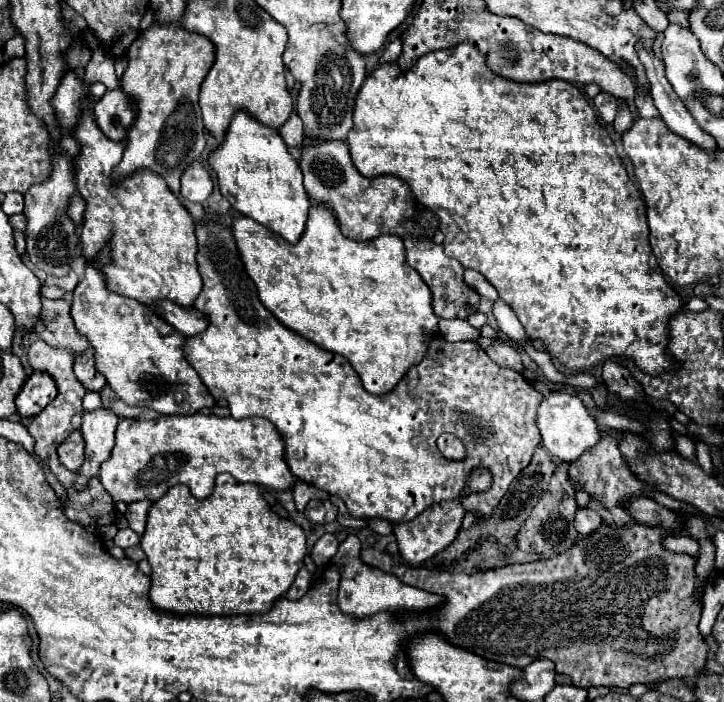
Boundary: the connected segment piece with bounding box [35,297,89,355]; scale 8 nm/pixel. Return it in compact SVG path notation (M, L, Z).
M43 297L41 315L43 315L43 321L35 329L35 333L47 345L59 347L59 349L69 349L75 355L83 353L89 347L89 343L77 333L77 329L73 325L73 319L69 313L69 301L65 301L65 299L51 301L51 299Z

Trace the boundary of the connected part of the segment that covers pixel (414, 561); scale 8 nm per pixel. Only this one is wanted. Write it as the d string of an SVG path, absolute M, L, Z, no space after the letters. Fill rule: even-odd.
M437 503L437 507L429 507L427 511L423 511L423 515L419 515L419 519L413 519L411 523L393 525L399 553L405 559L405 563L417 567L431 559L433 555L437 555L439 551L443 551L457 537L463 515L465 511L463 507L459 507L459 503Z

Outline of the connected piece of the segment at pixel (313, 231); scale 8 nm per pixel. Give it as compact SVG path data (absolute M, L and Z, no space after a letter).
M313 203L311 209L309 209L309 219L307 219L307 225L305 225L305 231L301 235L301 239L291 245L287 243L281 235L273 233L271 229L259 225L257 221L249 219L249 217L237 217L231 225L231 231L233 231L233 239L235 239L235 245L237 245L237 251L239 251L239 257L243 261L243 267L245 267L245 273L251 277L251 281L255 283L257 287L257 293L259 293L259 301L285 325L289 327L291 331L295 331L297 335L305 337L307 341L315 343L317 347L325 349L325 351L331 351L331 353L339 353L341 357L349 359L351 367L357 371L357 375L361 377L363 381L363 387L371 393L385 393L387 389L395 387L395 383L401 379L401 375L405 375L407 367L411 367L411 363L419 363L419 357L425 355L425 343L429 343L431 335L437 333L437 317L431 309L431 291L429 287L425 285L425 281L419 277L419 273L415 273L415 269L411 269L407 263L405 263L405 247L403 247L403 241L401 237L395 237L392 234L383 234L375 239L367 241L367 243L355 243L351 239L347 239L341 231L339 231L339 223L331 211L331 207L327 203Z

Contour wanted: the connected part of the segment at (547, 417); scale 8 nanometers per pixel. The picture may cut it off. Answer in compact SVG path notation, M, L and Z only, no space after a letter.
M551 391L549 395L543 397L539 409L537 409L537 429L541 433L541 441L543 447L555 455L561 461L575 461L579 459L579 455L595 445L599 441L599 429L595 419L591 417L591 413L585 409L585 405L575 397L575 395L567 395L567 393L559 393L559 391Z

